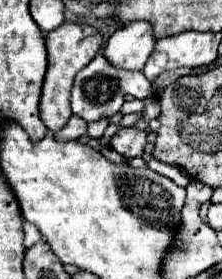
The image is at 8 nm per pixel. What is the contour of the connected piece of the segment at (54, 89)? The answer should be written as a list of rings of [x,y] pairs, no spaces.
[[[64,22],[58,30],[52,30],[46,38],[46,48],[48,48],[48,72],[42,84],[42,96],[40,96],[40,118],[46,124],[48,130],[56,132],[62,126],[66,126],[68,118],[72,116],[70,110],[70,88],[72,80],[86,62],[90,62],[102,44],[102,36],[98,30],[90,24],[84,22]]]

